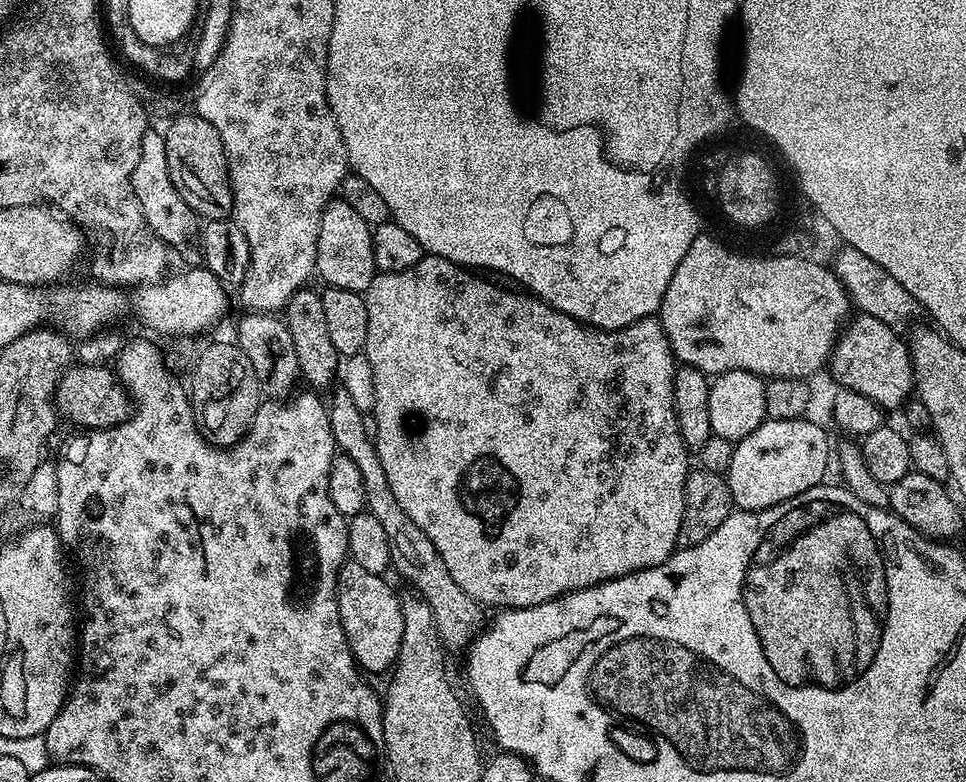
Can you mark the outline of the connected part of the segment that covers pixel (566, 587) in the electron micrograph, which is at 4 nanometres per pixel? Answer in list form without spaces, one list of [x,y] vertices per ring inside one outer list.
[[[426,254],[421,260],[414,262],[414,266],[410,266],[410,270],[377,274],[370,282],[367,292],[363,293],[368,319],[366,346],[363,352],[366,354],[366,358],[370,358],[370,366],[374,370],[374,410],[371,415],[378,422],[376,449],[382,467],[386,470],[386,479],[390,481],[390,490],[394,490],[394,498],[398,498],[398,506],[402,506],[402,510],[406,510],[406,514],[410,514],[410,519],[418,525],[418,530],[423,530],[426,538],[430,538],[430,542],[434,542],[434,550],[442,558],[442,562],[446,562],[446,570],[450,570],[450,578],[454,578],[454,582],[458,582],[458,586],[470,599],[481,606],[489,604],[492,610],[538,606],[542,602],[550,602],[554,598],[564,595],[565,592],[581,592],[583,588],[625,576],[631,572],[641,572],[666,562],[678,548],[676,539],[682,526],[684,487],[690,471],[690,465],[688,465],[690,449],[682,442],[682,434],[678,430],[678,418],[674,410],[672,377],[676,375],[678,364],[672,355],[672,347],[668,345],[668,339],[662,330],[659,319],[656,316],[647,316],[630,326],[607,332],[601,328],[593,328],[591,324],[581,324],[580,321],[570,318],[564,312],[559,312],[557,308],[550,307],[542,300],[537,300],[531,294],[525,294],[520,290],[511,292],[510,289],[503,288],[502,285],[495,284],[492,280],[483,280],[480,276],[483,275],[450,262],[446,258]]]

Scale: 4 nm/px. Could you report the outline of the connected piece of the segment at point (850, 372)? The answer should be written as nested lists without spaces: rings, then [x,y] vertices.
[[[856,314],[847,321],[846,327],[839,333],[830,357],[832,376],[837,380],[840,388],[849,388],[858,394],[866,394],[870,402],[874,402],[882,410],[888,408],[903,409],[904,403],[910,399],[914,392],[914,377],[912,374],[912,353],[909,345],[897,329],[891,328],[886,322],[878,318],[863,314]]]

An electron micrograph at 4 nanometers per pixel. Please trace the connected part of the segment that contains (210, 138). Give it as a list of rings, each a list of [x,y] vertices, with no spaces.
[[[181,114],[171,121],[162,135],[166,142],[166,166],[170,166],[170,182],[182,194],[186,206],[196,211],[196,215],[204,220],[222,220],[232,216],[232,183],[228,180],[228,159],[222,146],[222,138],[218,138],[218,130],[206,122],[206,118],[195,114]]]

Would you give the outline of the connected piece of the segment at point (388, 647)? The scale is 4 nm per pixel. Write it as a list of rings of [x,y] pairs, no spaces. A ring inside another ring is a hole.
[[[345,559],[340,573],[336,575],[336,601],[342,630],[357,665],[365,673],[384,672],[395,665],[398,650],[402,646],[402,606],[397,589],[387,584],[387,579],[370,574],[358,566],[358,562]],[[368,671],[368,672],[367,672]]]

